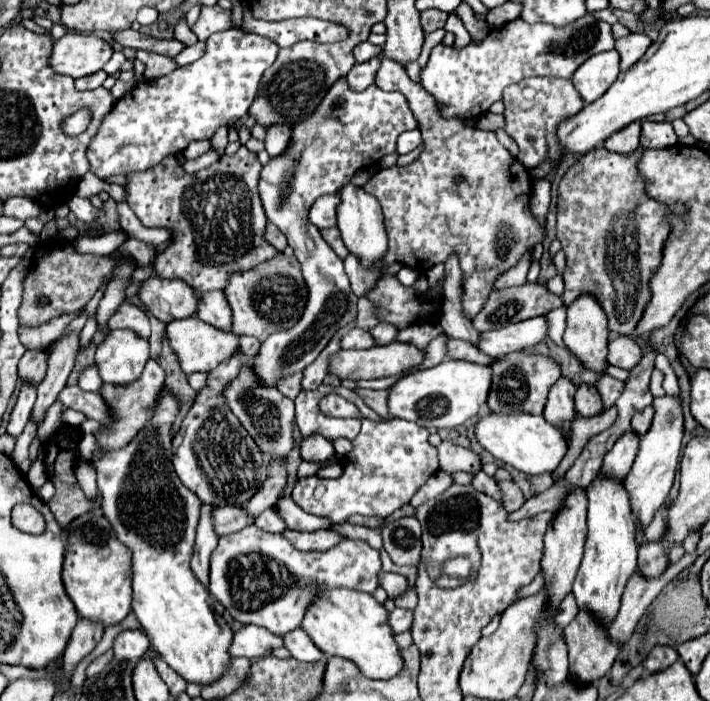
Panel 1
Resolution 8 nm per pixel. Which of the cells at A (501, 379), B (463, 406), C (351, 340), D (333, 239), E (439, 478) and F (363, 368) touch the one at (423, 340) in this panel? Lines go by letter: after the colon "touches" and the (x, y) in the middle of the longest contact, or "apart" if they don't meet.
A: apart
B: apart
C: apart
D: apart
E: apart
F: touches (411, 344)

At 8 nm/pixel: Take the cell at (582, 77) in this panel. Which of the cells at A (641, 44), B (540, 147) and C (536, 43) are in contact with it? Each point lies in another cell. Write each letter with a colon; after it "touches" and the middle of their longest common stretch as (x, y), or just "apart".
A: touches (619, 57)
B: touches (577, 91)
C: touches (588, 58)

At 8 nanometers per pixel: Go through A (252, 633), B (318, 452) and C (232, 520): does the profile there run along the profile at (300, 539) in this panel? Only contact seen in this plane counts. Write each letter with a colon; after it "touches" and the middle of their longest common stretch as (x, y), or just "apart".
A: apart
B: apart
C: apart

